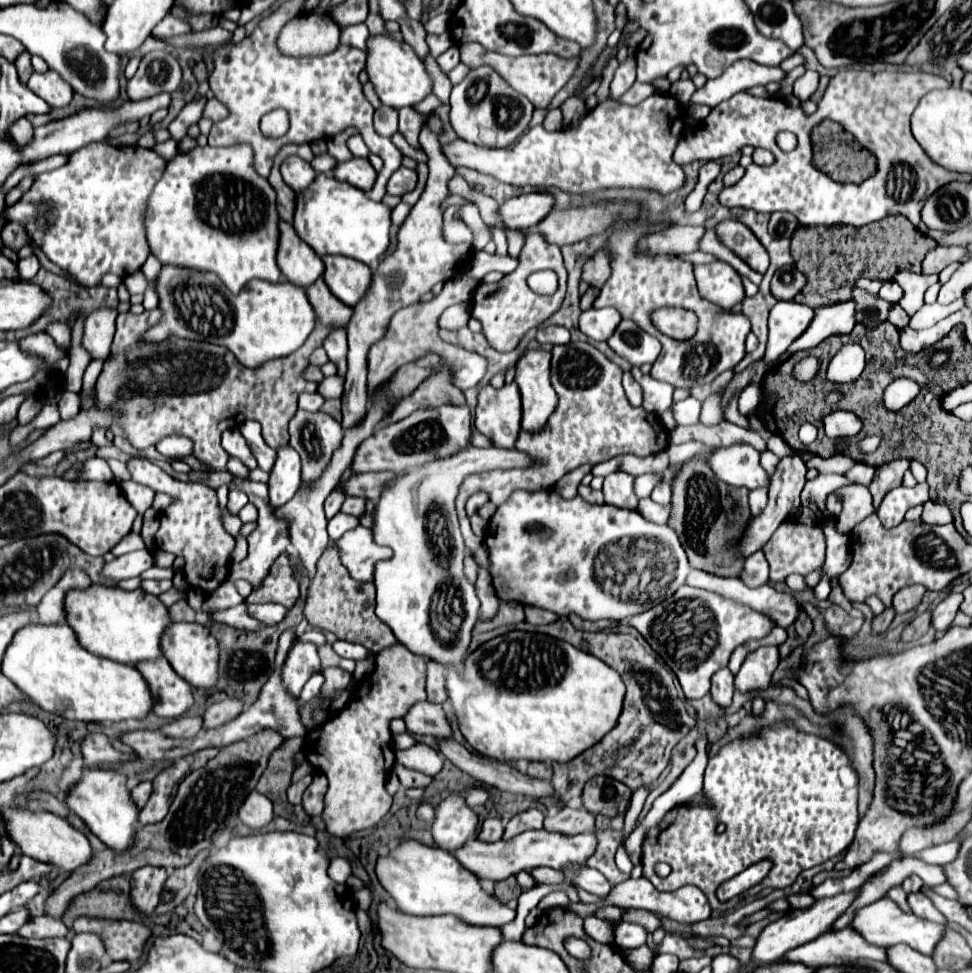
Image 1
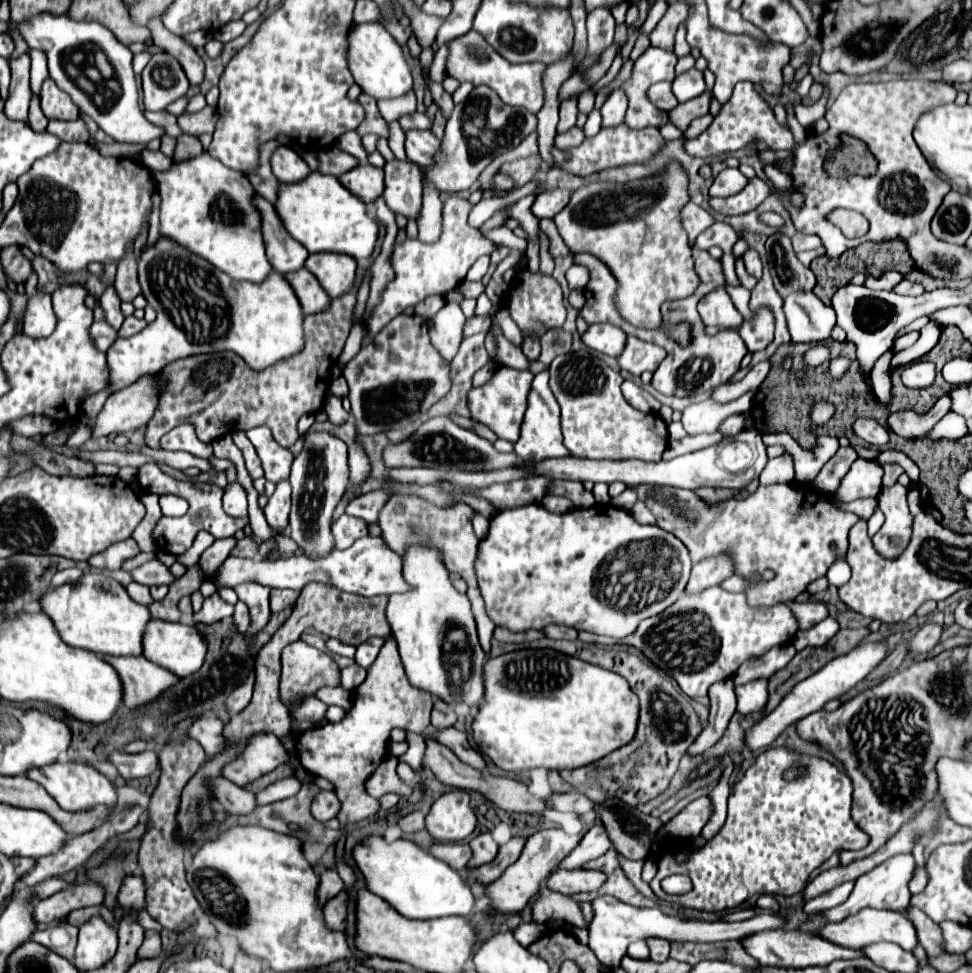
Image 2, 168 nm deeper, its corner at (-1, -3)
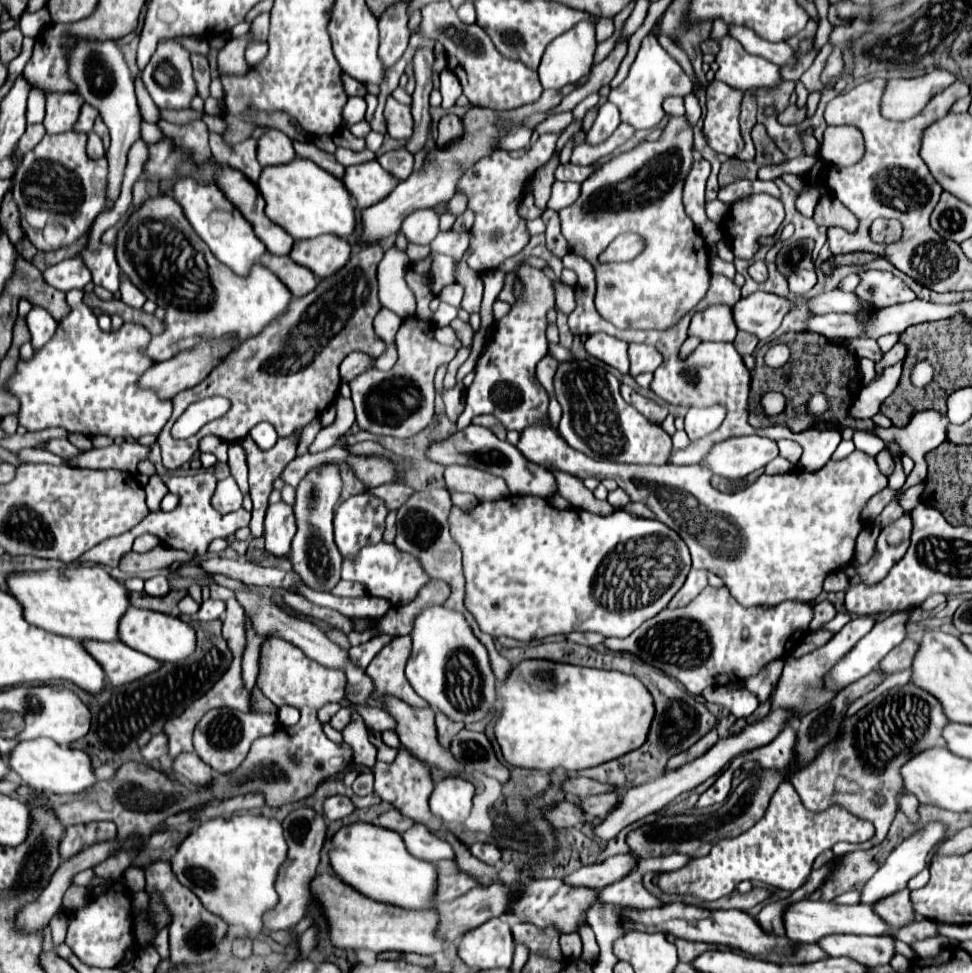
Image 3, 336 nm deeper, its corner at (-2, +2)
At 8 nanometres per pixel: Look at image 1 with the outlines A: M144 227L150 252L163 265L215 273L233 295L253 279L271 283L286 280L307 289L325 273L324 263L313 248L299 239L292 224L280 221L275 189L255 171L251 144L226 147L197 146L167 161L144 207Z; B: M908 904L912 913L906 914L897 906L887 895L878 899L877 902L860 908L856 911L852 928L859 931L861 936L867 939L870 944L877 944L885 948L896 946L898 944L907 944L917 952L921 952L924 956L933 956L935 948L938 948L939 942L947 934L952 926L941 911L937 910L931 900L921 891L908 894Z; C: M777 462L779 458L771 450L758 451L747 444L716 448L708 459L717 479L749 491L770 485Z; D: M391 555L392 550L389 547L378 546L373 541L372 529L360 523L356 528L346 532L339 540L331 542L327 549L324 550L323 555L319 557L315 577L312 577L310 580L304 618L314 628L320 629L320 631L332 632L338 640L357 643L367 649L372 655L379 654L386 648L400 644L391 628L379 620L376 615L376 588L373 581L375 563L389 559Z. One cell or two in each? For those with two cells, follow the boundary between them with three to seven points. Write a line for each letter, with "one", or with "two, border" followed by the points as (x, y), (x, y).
A: two, border (280, 221), (278, 223), (279, 239), (275, 259), (283, 279)
B: two, border (911, 913), (932, 921), (948, 923)
C: two, border (760, 451), (759, 463), (770, 476)
D: two, border (332, 542), (339, 549), (340, 563), (352, 578), (361, 582), (372, 580)

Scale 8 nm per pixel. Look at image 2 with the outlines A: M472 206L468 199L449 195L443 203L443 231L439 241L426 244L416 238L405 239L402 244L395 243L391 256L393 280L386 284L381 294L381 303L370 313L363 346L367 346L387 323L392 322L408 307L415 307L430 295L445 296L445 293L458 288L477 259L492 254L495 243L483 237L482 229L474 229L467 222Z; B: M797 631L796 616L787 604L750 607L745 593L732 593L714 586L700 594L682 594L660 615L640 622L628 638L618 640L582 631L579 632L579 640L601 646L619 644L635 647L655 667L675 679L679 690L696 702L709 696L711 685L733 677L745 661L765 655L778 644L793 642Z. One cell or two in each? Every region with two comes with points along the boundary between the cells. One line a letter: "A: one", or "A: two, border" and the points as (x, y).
A: one
B: one

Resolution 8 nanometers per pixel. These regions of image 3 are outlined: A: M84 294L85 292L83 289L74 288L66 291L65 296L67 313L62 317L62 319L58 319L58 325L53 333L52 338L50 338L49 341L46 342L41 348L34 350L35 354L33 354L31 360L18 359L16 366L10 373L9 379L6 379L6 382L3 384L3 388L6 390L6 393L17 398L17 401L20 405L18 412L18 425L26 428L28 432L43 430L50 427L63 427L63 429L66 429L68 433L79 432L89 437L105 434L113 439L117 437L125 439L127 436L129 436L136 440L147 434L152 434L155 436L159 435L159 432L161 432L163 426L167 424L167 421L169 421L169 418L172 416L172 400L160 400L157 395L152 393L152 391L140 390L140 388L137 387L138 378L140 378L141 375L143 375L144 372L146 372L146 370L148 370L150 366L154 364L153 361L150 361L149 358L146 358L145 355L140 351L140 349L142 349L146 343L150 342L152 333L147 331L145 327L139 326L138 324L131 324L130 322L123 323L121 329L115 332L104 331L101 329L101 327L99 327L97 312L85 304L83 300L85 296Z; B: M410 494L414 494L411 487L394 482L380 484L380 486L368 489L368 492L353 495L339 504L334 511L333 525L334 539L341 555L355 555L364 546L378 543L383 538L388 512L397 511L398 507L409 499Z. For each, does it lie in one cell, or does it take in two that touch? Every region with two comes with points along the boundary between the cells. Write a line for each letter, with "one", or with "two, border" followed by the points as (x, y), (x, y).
A: one
B: two, border (368, 493), (380, 499), (388, 511)

